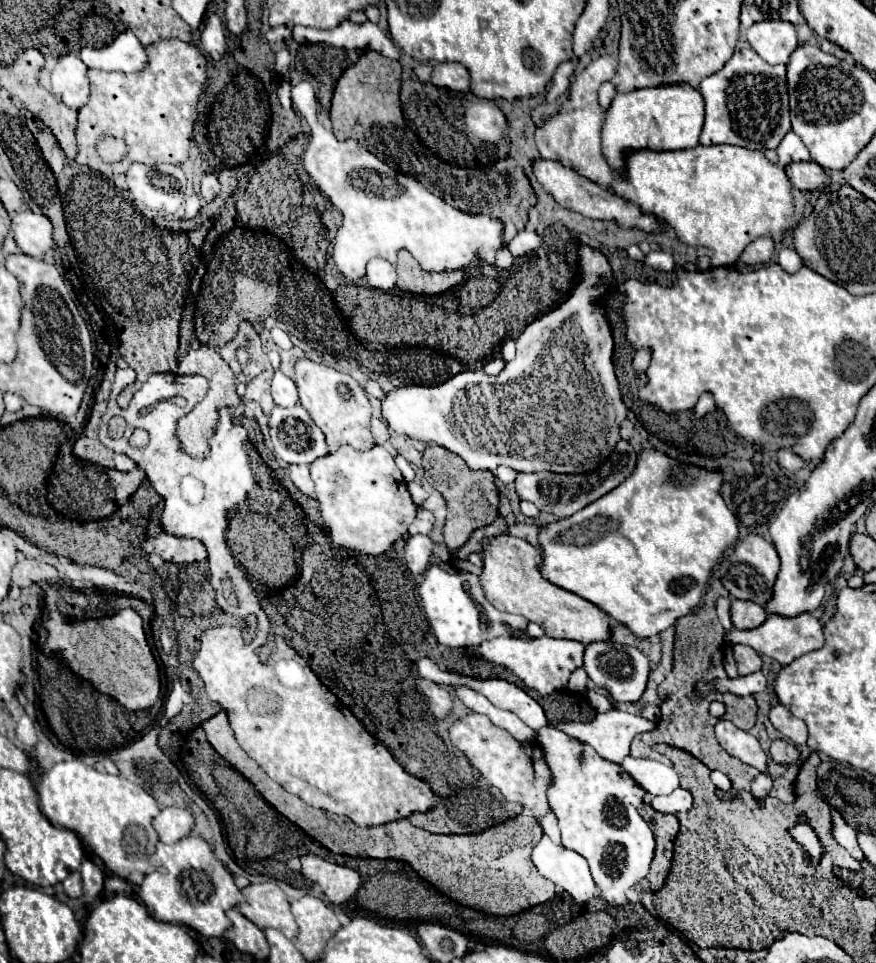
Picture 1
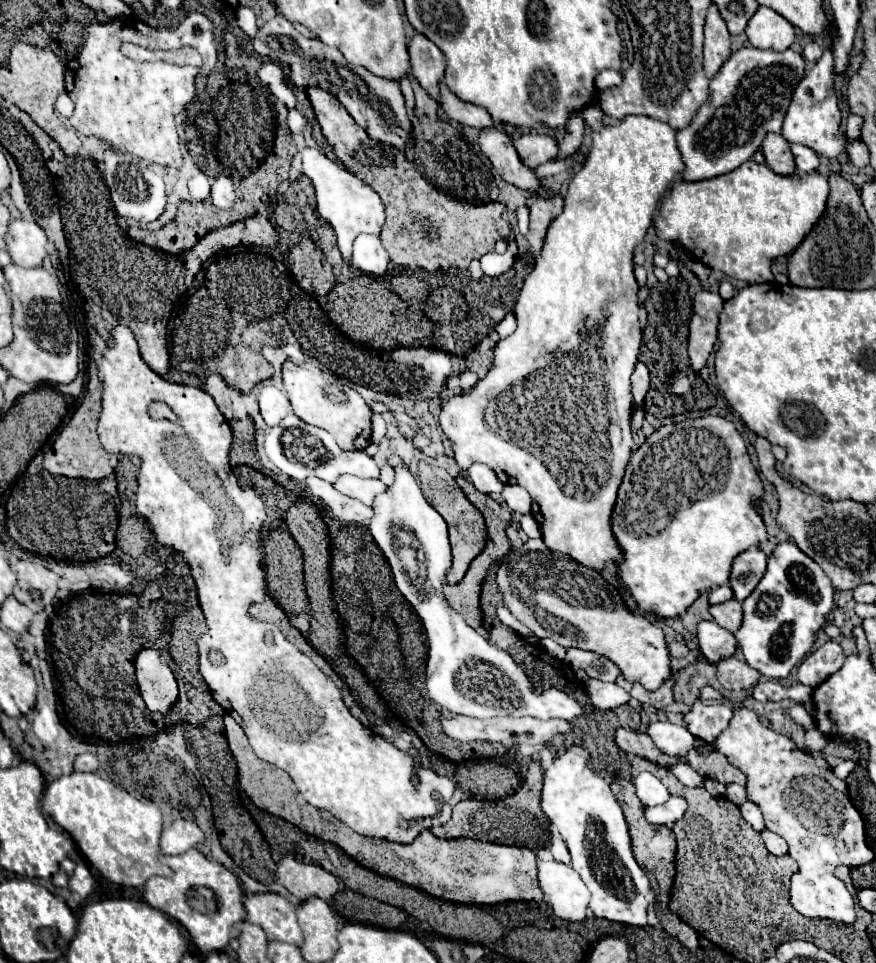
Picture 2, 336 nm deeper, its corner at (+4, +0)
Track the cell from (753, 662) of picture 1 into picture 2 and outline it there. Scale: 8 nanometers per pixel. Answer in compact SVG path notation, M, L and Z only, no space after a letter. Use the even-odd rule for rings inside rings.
M726 658L718 664L718 682L726 690L750 690L760 680L760 672L750 668L744 660Z

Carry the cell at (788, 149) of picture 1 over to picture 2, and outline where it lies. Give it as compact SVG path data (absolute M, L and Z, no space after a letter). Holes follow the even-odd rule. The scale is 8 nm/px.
M792 144L792 154L796 158L796 166L798 170L802 172L814 172L820 164L818 156L814 150L810 150L808 146L802 146L802 144Z

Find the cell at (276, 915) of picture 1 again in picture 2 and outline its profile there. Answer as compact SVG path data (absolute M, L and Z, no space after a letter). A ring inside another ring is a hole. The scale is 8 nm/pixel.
M280 894L244 896L246 922L258 924L268 940L280 940L302 946L302 930L296 922L296 906Z

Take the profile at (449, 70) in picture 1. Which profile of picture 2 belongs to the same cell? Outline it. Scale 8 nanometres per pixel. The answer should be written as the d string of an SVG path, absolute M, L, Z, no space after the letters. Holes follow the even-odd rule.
M416 34L408 46L412 74L432 100L440 100L440 82L446 72L446 58L442 50L426 36Z

